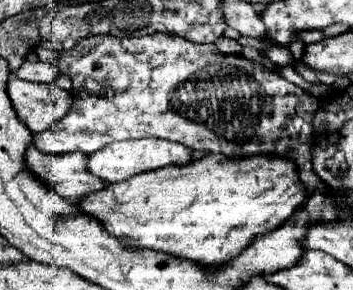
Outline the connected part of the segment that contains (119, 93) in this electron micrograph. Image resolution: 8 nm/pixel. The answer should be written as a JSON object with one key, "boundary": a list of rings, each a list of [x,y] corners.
{"boundary":[[[153,34],[153,36],[141,36],[141,38],[113,38],[113,36],[91,36],[81,40],[73,50],[67,50],[59,56],[57,68],[67,74],[73,82],[73,90],[83,90],[83,98],[73,102],[73,108],[67,112],[67,116],[63,120],[59,120],[57,124],[53,124],[53,128],[35,134],[33,142],[41,152],[47,154],[63,154],[63,152],[73,152],[73,150],[81,150],[85,154],[91,154],[103,146],[107,146],[109,142],[115,140],[129,140],[129,138],[163,138],[163,140],[171,140],[171,142],[179,142],[183,146],[187,146],[189,150],[203,150],[203,152],[217,152],[217,154],[225,154],[225,156],[253,156],[253,154],[277,154],[277,156],[287,156],[289,160],[295,160],[297,164],[297,172],[299,178],[307,190],[305,194],[305,202],[299,204],[299,210],[305,208],[307,200],[313,196],[315,190],[327,194],[327,186],[321,182],[321,178],[317,178],[317,174],[311,168],[311,146],[313,146],[313,116],[319,108],[319,100],[305,88],[295,86],[293,82],[277,76],[275,72],[271,72],[269,68],[265,68],[259,62],[247,60],[243,56],[229,56],[229,54],[221,54],[217,50],[215,44],[193,44],[181,36],[175,34]]]}

